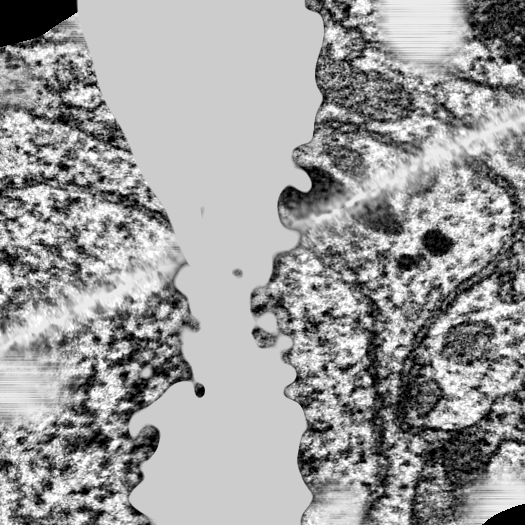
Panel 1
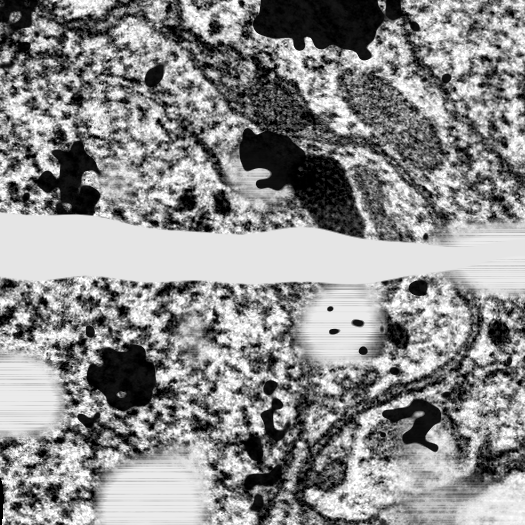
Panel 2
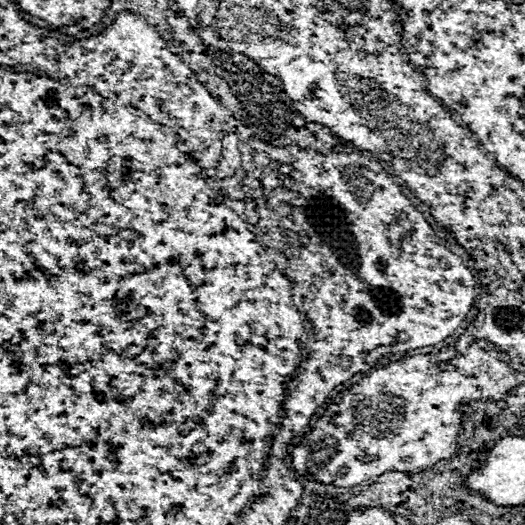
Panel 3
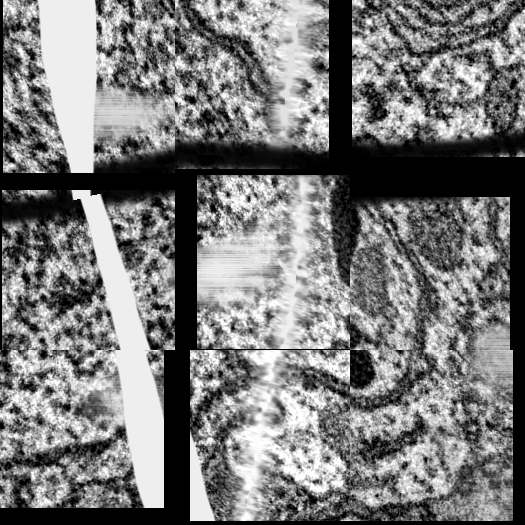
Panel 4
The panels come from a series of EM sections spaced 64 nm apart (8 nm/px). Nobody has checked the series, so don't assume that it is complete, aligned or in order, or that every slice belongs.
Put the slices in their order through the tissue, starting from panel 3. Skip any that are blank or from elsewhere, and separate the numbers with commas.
3, 1, 2, 4

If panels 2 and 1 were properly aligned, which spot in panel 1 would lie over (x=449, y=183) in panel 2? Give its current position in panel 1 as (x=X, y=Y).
(x=428, y=122)

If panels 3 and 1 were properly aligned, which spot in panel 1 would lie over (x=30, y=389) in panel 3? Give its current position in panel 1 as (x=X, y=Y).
(x=58, y=476)

